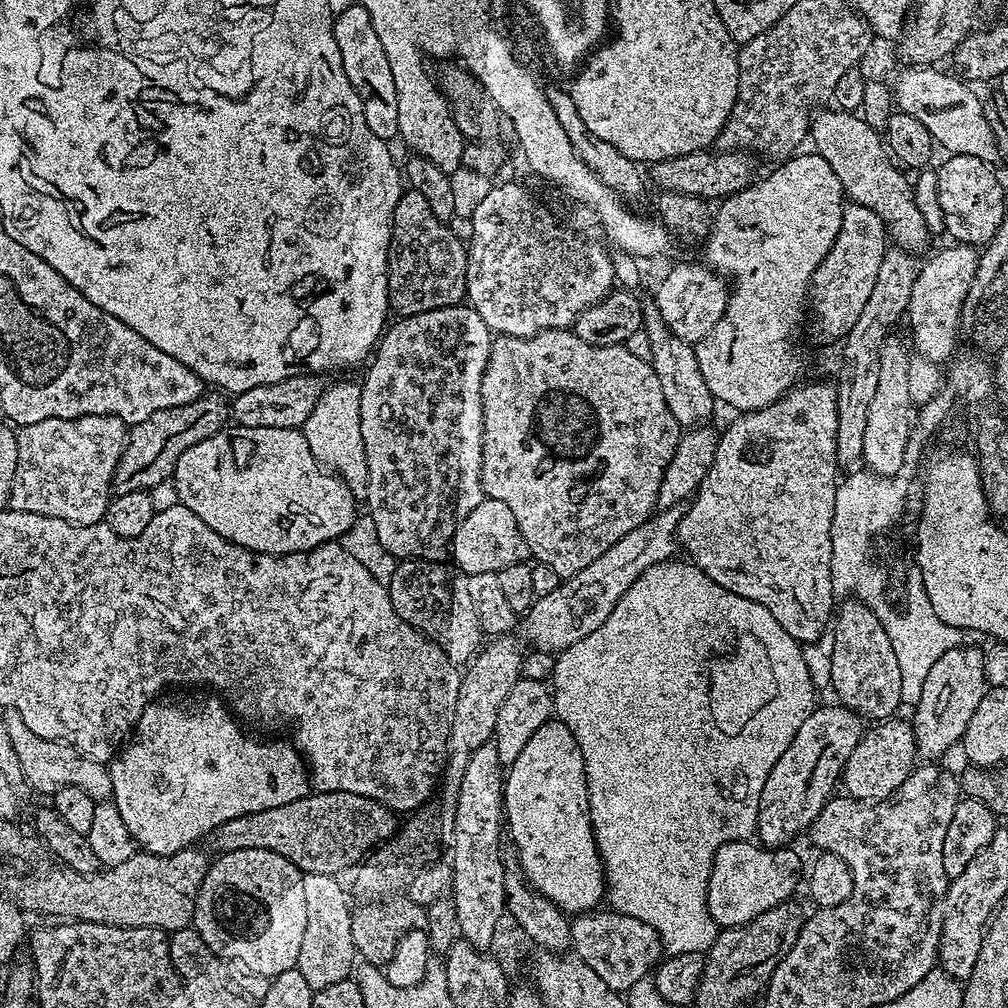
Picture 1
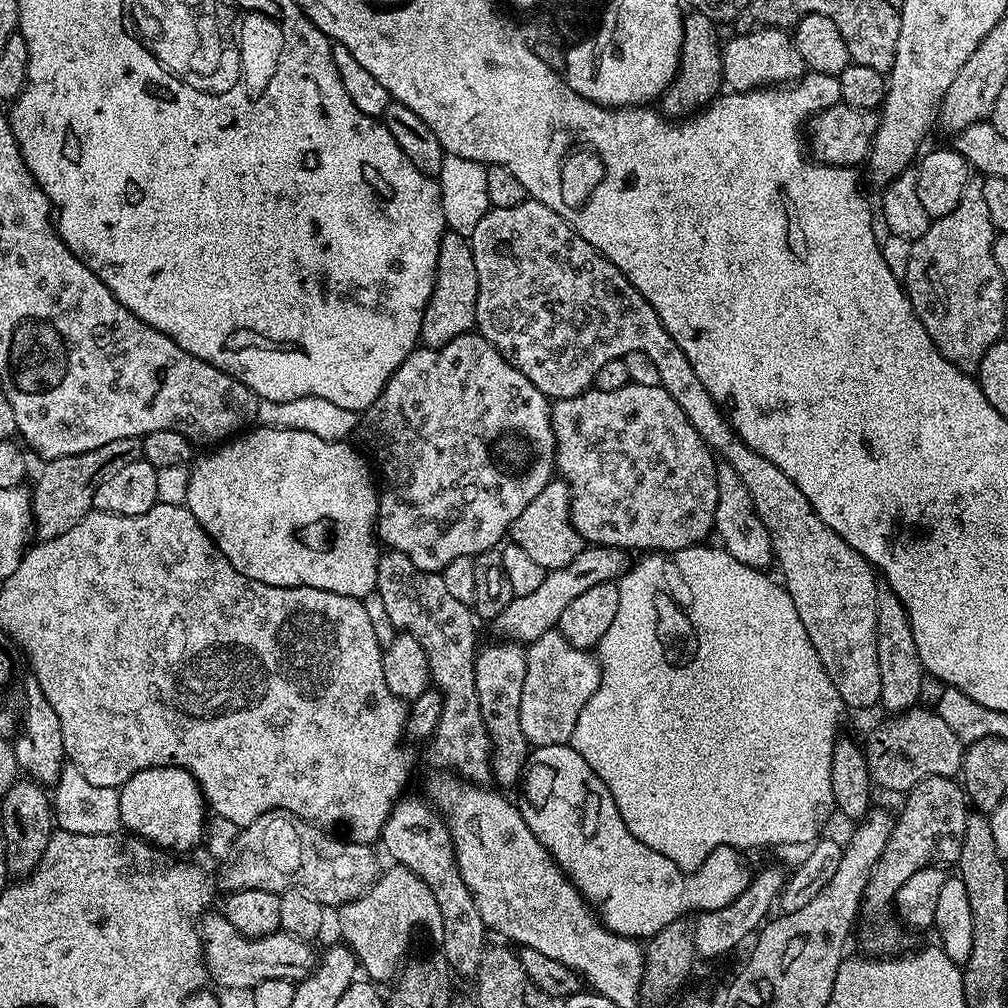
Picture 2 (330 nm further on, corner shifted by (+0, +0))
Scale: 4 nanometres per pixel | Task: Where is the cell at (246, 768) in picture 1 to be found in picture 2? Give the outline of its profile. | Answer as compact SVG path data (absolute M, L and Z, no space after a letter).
M151 768L134 774L120 789L120 823L131 835L173 854L188 854L206 836L206 801L197 780L181 768Z

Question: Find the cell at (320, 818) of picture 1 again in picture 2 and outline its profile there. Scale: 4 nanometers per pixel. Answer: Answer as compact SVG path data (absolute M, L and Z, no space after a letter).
M392 866L376 880L376 884L365 896L359 896L351 904L339 905L334 920L340 923L340 932L344 935L343 943L355 953L363 975L369 981L395 981L406 963L404 955L412 944L412 932L425 928L433 932L436 938L443 937L442 910L434 890L418 878L408 868Z

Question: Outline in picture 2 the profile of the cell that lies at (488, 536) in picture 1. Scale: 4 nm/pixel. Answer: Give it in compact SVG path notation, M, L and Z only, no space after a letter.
M553 478L546 490L542 490L542 494L538 494L538 498L526 506L526 510L512 524L510 540L511 543L522 546L527 556L545 570L561 568L578 558L578 554L584 551L586 542L572 524L572 492L566 481Z

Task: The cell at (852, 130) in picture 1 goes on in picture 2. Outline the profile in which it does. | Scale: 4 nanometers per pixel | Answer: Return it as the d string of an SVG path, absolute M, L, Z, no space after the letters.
M756 28L753 32L742 32L733 35L733 40L725 39L722 47L722 70L724 71L725 85L734 92L750 92L753 88L769 86L783 86L795 82L805 75L806 69L802 62L802 54L798 54L795 42L791 35L782 28Z

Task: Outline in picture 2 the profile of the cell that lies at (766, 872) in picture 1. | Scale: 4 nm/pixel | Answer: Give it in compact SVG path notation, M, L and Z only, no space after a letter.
M571 743L532 748L528 757L528 766L525 768L522 777L522 789L523 788L524 796L528 799L529 806L532 807L527 808L524 806L520 808L520 813L526 822L526 826L530 826L534 838L538 838L538 842L542 842L544 849L556 859L556 864L564 871L564 875L571 880L572 885L583 894L584 899L587 900L589 904L594 906L596 915L599 916L600 921L607 926L609 932L616 932L619 936L629 936L631 940L637 942L643 941L645 938L651 938L658 935L662 930L666 930L666 926L670 926L670 922L685 919L685 917L689 915L687 912L690 911L691 908L694 910L693 913L696 914L728 908L730 902L734 902L738 898L738 894L742 894L746 891L749 884L752 883L754 868L748 865L748 860L744 857L747 855L739 848L718 846L712 851L710 858L706 858L706 862L702 862L702 866L697 872L689 874L681 870L674 862L670 862L670 858L658 854L658 850L650 850L650 846L638 842L638 838L634 838L634 834L630 834L626 822L622 822L622 814L618 814L618 806L614 802L610 790L602 782L602 778L598 778L598 774L594 774L594 770L590 770L590 762L586 762L586 758L582 758L582 754L578 754L578 750L574 750Z

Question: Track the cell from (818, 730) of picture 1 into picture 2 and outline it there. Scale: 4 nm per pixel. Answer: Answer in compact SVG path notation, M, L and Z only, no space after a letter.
M924 706L888 718L885 724L878 725L869 734L868 744L863 745L873 785L877 789L885 788L888 792L901 794L911 792L915 784L931 776L955 777L964 767L965 747L937 712Z

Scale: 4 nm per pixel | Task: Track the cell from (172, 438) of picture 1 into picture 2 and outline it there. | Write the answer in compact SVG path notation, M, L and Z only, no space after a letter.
M131 436L118 438L118 442L106 442L106 446L98 446L98 450L86 450L82 454L47 461L36 485L30 488L35 535L38 534L40 540L53 540L66 534L66 530L78 526L78 522L93 511L92 503L94 494L98 494L98 486L102 486L110 474L118 474L122 466L130 466L130 462L141 459L141 456L141 441Z

